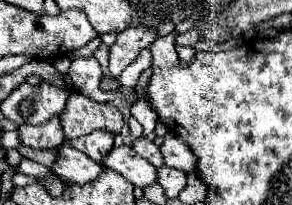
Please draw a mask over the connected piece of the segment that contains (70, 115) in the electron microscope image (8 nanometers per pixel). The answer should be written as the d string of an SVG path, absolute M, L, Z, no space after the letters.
M72 92L64 112L60 114L60 122L66 140L74 140L94 130L108 130L110 134L120 134L124 126L124 116L112 104L100 104L80 92Z

